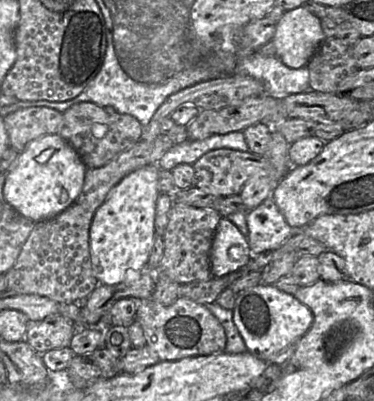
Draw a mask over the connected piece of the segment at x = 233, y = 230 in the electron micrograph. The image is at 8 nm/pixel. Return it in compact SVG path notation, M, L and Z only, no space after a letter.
M222 217L210 250L212 276L233 273L249 264L252 257L247 238L227 217Z

